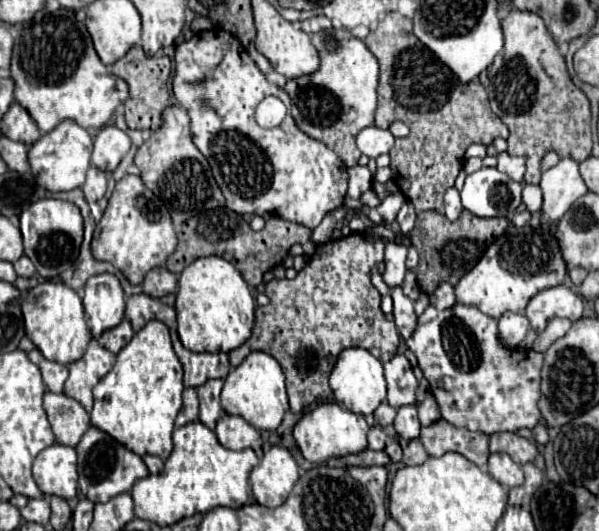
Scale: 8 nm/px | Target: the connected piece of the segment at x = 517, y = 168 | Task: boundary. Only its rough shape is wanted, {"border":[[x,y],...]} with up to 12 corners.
{"border":[[499,153],[497,169],[523,181],[525,157]]}

